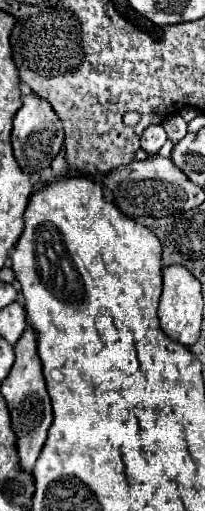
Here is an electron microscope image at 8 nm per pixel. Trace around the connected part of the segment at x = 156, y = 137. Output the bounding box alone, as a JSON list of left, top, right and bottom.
[140,126,166,154]

